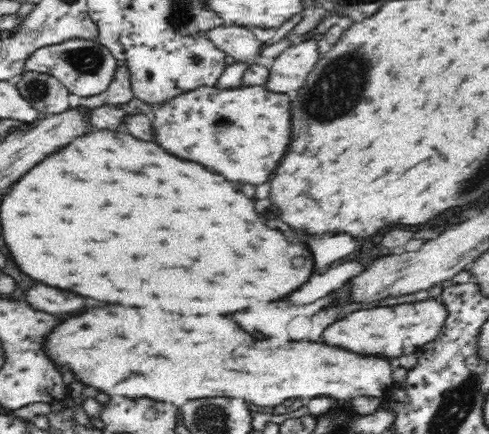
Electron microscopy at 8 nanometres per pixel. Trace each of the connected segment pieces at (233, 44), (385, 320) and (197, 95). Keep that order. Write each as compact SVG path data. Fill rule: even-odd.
M220 24L204 32L205 37L214 43L226 55L233 56L238 61L258 62L261 56L262 42L246 27Z
M428 298L414 303L374 308L374 310L360 310L354 314L348 314L342 320L334 322L322 334L322 338L328 344L344 346L344 348L350 348L360 354L382 354L393 361L398 360L404 354L416 354L424 344L438 338L449 317L448 306L440 298Z
M243 85L227 90L201 87L176 96L161 107L154 106L152 124L156 128L158 144L162 144L170 154L200 162L206 168L224 174L228 180L264 184L272 174L276 174L292 144L292 104L293 95L274 92L266 86Z

